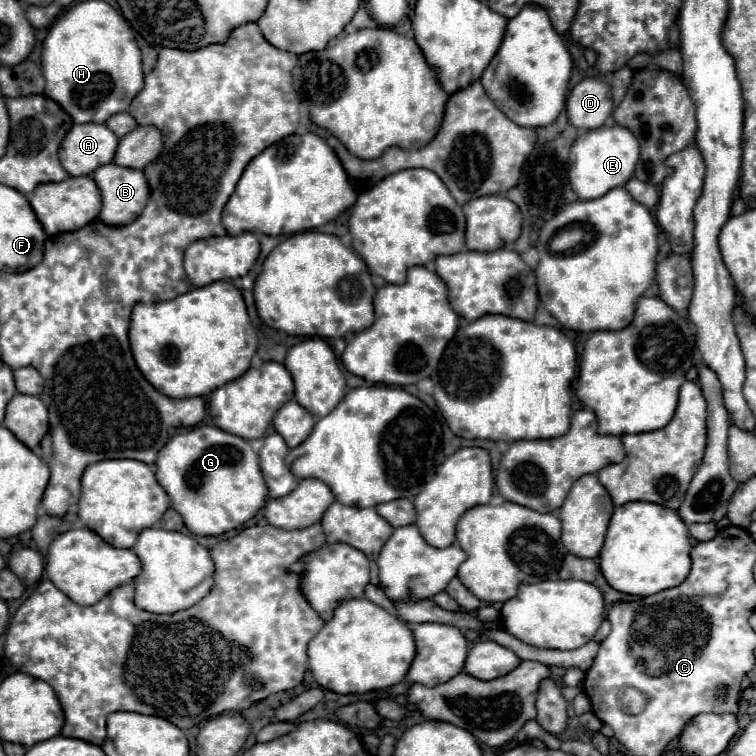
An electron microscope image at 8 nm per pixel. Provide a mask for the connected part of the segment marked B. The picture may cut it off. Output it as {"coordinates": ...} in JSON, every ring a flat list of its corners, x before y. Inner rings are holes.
{"coordinates":[[101,165,93,173,95,183,101,189,103,209,99,221,111,227,123,227,133,223,149,197,149,185,143,173,137,169,119,169,119,165]]}

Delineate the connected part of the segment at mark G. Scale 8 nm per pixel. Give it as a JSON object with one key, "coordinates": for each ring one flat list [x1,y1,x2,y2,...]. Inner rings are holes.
{"coordinates":[[213,425,175,435,159,451,155,469,157,481,171,497,171,507,183,517,193,535,221,535,237,529,265,505,267,485,259,469,259,455,247,439]]}

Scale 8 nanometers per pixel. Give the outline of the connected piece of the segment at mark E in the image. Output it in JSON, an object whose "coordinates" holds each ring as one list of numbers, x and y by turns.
{"coordinates":[[603,125,599,129,587,131,571,147,569,155,569,185,579,199,595,199,603,193,623,187,635,173,639,161,639,143,635,135,621,125]]}

